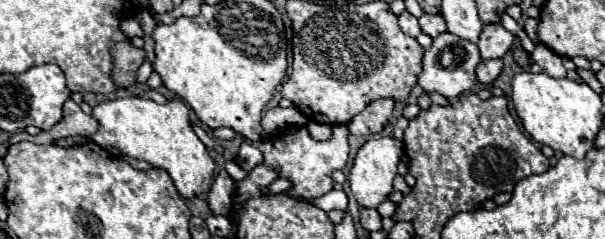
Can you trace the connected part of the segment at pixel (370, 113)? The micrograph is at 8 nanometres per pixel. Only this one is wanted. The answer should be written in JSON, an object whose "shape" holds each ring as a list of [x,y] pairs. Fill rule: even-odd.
{"shape":[[[389,98],[371,102],[359,116],[355,116],[355,118],[347,124],[349,134],[353,134],[353,136],[379,134],[379,132],[385,128],[385,124],[389,122],[391,112],[393,112],[393,106],[395,106],[395,102],[389,100]]]}

